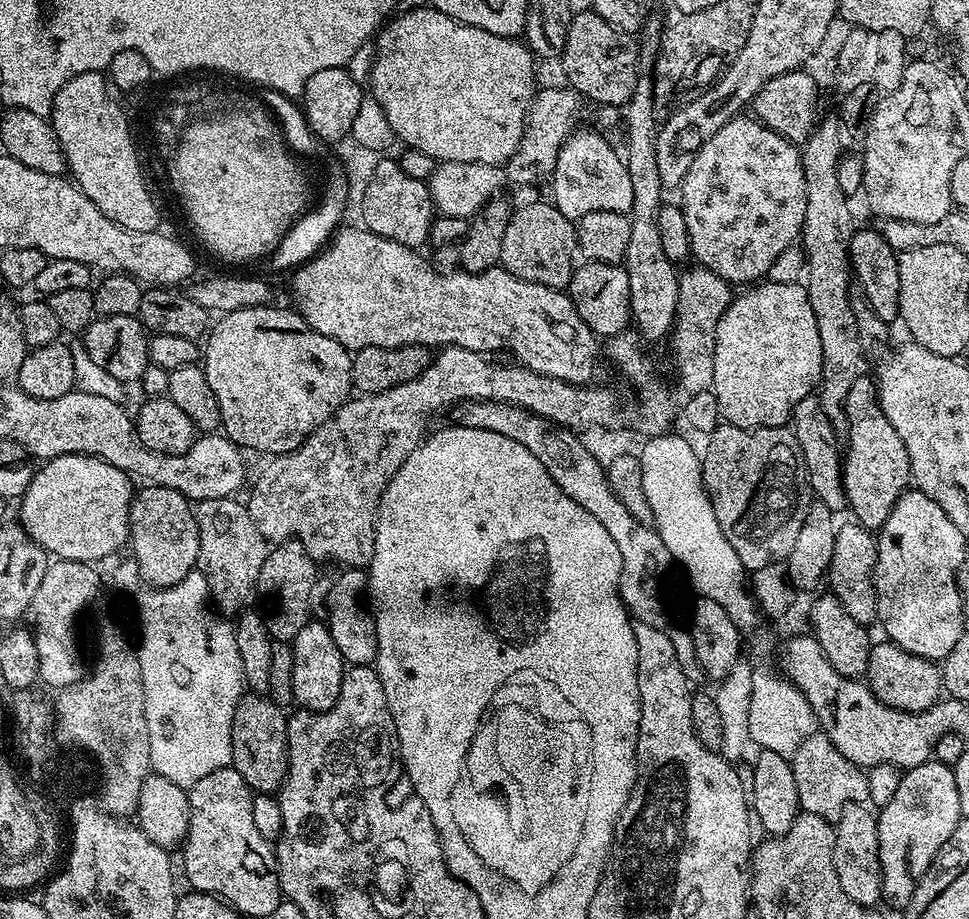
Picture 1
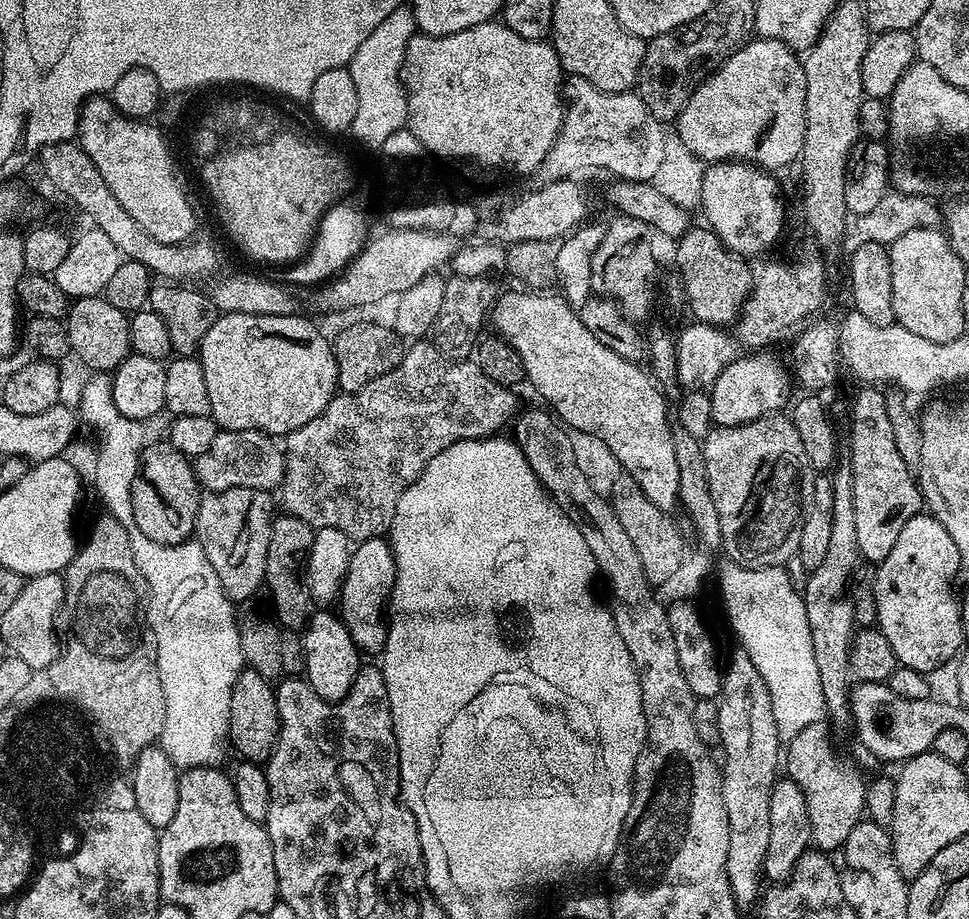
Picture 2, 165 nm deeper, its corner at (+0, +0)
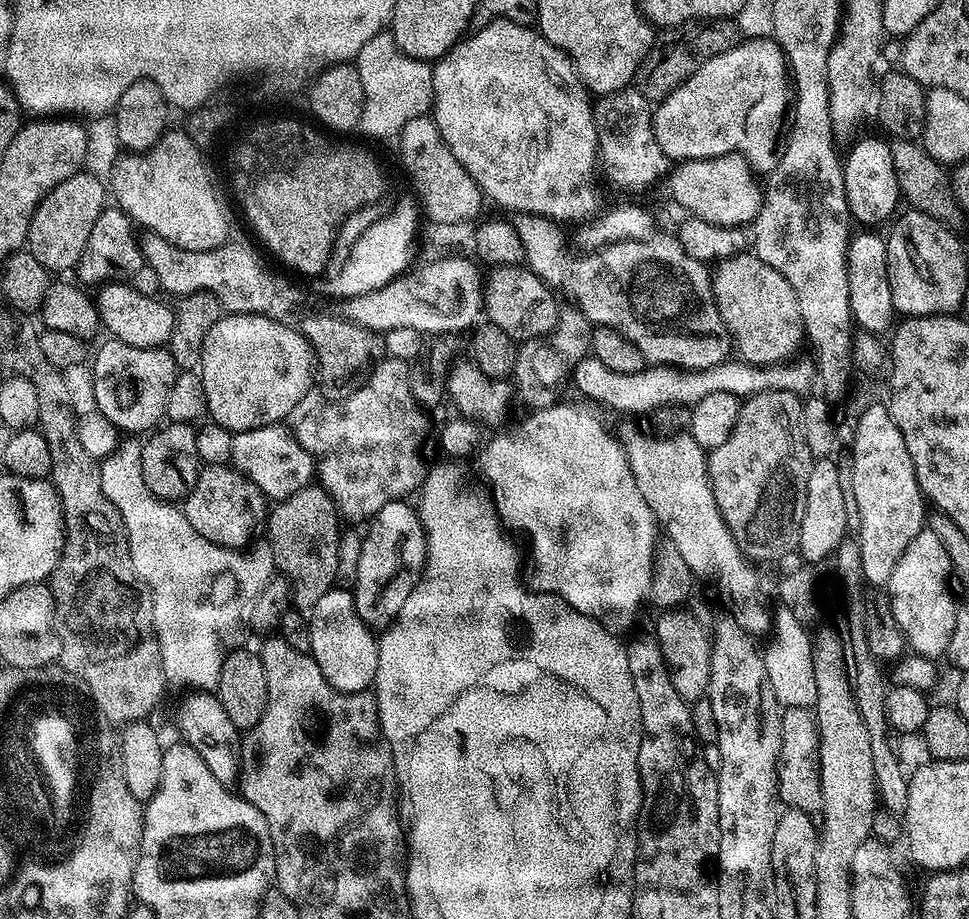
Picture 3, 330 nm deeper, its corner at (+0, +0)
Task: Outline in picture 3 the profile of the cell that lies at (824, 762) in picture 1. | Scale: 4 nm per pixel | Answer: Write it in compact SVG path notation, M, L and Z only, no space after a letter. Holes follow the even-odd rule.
M784 708L780 718L782 746L776 767L776 791L781 805L809 814L822 813L820 781L820 731L816 717L807 708Z

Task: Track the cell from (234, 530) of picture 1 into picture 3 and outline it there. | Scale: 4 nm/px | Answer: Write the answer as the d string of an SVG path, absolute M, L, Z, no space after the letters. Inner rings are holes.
M204 464L196 484L182 501L182 511L190 526L220 548L244 550L251 542L256 527L266 520L266 497L250 478L228 464ZM265 504L265 508L264 508Z

